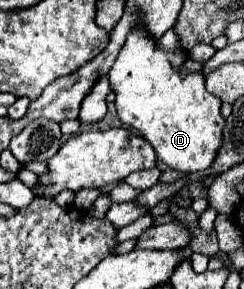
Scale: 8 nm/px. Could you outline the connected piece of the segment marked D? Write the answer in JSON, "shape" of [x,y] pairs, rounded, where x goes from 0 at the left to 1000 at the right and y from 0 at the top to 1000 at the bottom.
{"shape":[[[553,87],[537,114],[520,121],[439,266],[447,266],[455,315],[471,322],[480,405],[496,412],[496,426],[561,446],[619,495],[652,557],[668,557],[676,571],[742,599],[783,599],[783,592],[840,592],[848,578],[865,578],[914,488],[906,453],[922,439],[922,412],[906,405],[906,384],[898,384],[906,343],[840,308],[840,273],[816,246],[758,239],[750,225],[758,211],[766,211],[758,176],[660,170],[652,149],[619,135],[578,87]]]}

